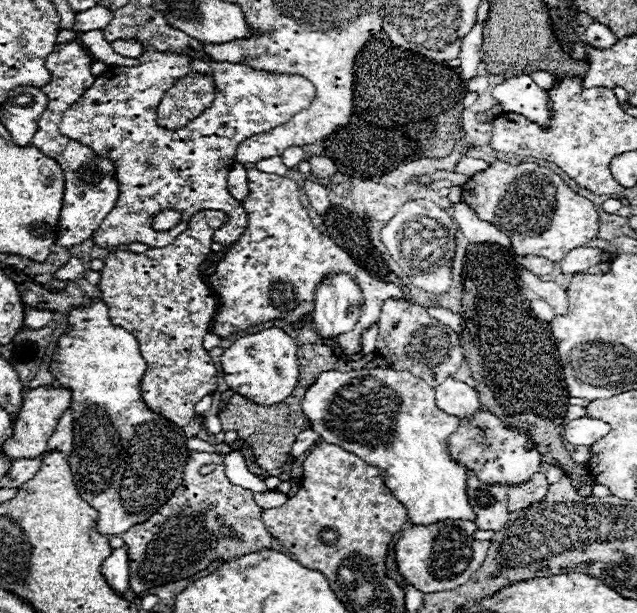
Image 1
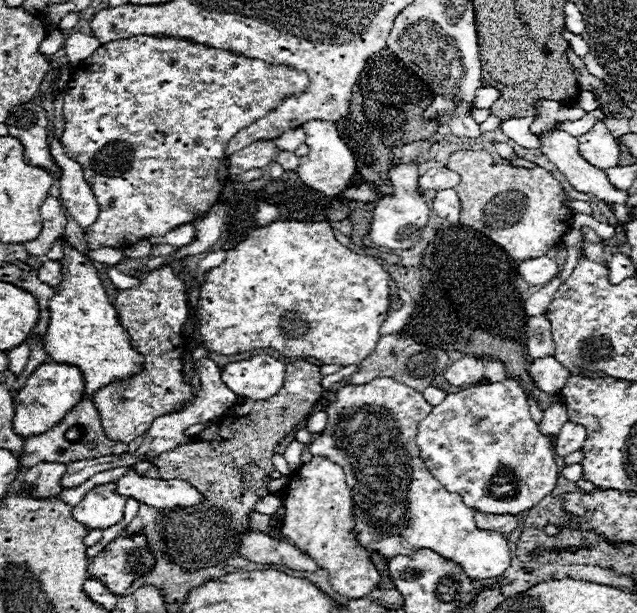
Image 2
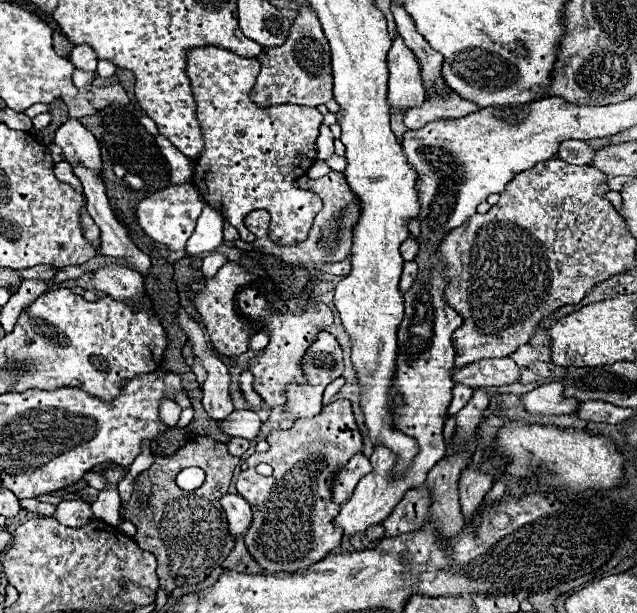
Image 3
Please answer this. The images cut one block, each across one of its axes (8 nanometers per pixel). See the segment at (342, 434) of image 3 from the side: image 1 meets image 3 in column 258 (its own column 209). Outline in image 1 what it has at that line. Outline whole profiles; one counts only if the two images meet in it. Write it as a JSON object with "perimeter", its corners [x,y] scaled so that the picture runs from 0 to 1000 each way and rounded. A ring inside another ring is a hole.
{"perimeter":[[[301,737],[295,747],[289,780],[283,793],[273,799],[267,816],[248,832],[242,842],[235,842],[232,852],[217,855],[214,861],[204,861],[204,868],[192,871],[201,907],[204,907],[204,962],[214,969],[229,966],[245,956],[257,956],[264,949],[276,949],[283,943],[295,943],[311,936],[314,930],[323,930],[330,917],[336,914],[361,914],[377,904],[389,904],[408,894],[424,894],[430,884],[430,874],[411,858],[408,848],[411,829],[399,819],[399,803],[364,790],[352,773],[352,747],[336,737]],[[320,757],[339,757],[339,767],[327,777],[314,777],[311,767]]]}

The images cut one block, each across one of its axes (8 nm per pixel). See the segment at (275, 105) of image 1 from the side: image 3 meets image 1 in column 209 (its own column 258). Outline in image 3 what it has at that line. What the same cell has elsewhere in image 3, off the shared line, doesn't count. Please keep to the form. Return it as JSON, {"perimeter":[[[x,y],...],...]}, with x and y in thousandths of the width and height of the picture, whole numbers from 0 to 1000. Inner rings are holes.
{"perimeter":[[[311,75],[295,82],[292,121],[298,127],[301,157],[311,170],[308,186],[320,222],[320,248],[305,261],[301,300],[311,307],[317,326],[342,343],[352,359],[374,375],[377,392],[399,392],[399,385],[383,369],[383,352],[399,343],[418,343],[427,352],[427,378],[421,385],[433,398],[465,398],[477,392],[493,352],[505,339],[499,316],[468,307],[465,294],[480,287],[484,274],[496,261],[496,225],[509,189],[499,183],[499,176],[484,173],[427,173],[421,179],[399,173],[389,160],[389,150],[399,144],[405,117],[408,101],[402,95],[383,95],[345,75]]]}

